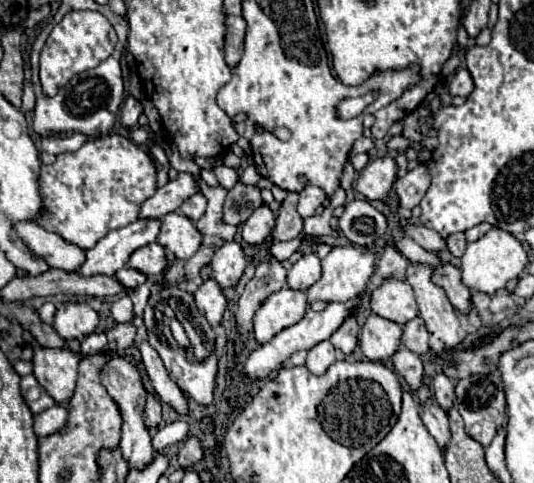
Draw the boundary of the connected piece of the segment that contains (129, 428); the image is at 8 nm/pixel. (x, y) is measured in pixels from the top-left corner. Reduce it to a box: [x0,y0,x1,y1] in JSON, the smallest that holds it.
[100,351,154,467]

